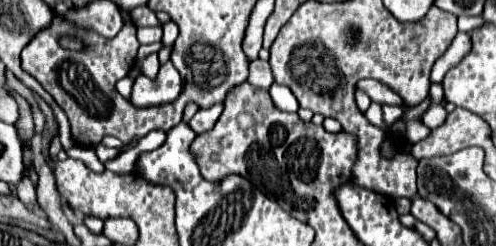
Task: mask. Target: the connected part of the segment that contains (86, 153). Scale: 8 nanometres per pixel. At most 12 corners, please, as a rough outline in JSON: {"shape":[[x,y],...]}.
{"shape":[[94,147],[68,149],[68,157],[80,159],[96,173],[106,171]]}

